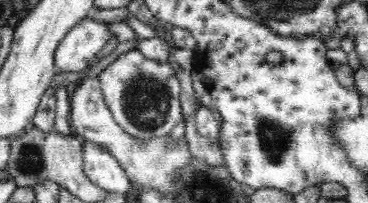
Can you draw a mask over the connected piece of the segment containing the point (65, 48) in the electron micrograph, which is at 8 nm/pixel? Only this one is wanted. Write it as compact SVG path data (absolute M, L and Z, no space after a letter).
M83 18L69 29L59 42L54 53L56 71L85 70L90 59L93 59L111 38L107 23Z

